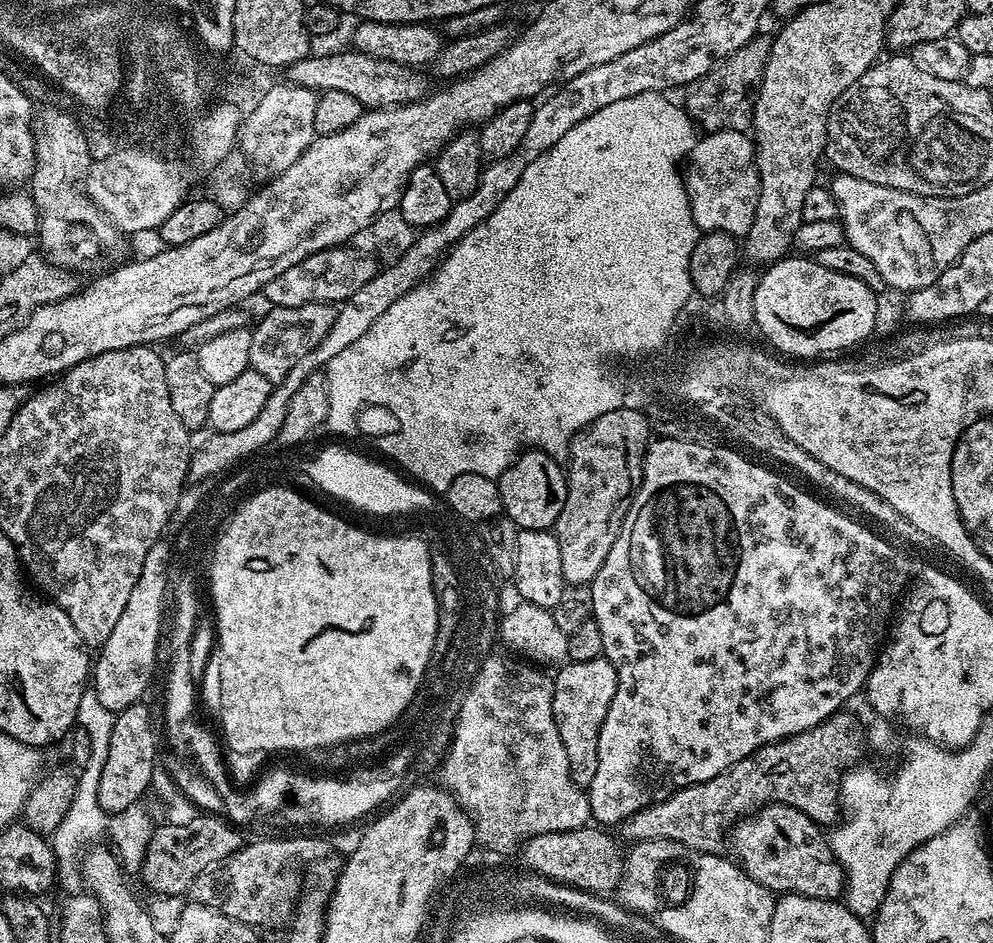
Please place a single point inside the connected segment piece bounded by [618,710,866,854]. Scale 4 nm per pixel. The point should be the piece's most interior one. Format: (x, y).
(804, 771)

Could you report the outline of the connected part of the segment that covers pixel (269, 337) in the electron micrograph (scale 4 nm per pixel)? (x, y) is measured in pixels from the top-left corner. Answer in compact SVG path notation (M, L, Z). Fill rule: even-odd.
M310 302L306 306L272 306L267 310L269 312L257 322L256 328L254 324L251 329L248 366L275 386L290 374L290 370L294 370L302 358L306 358L306 354L310 354L310 350L314 350L314 346L318 346L318 342L322 342L322 338L326 338L330 326L334 326L337 305Z

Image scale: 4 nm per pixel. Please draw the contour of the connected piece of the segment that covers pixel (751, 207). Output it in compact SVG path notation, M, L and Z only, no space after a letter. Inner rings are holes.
M710 132L701 137L693 143L686 164L686 187L694 222L701 233L728 232L743 238L756 217L760 193L753 137L748 132Z

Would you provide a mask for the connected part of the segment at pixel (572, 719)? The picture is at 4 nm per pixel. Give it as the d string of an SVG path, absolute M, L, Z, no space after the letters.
M603 658L590 662L568 662L555 673L552 681L554 698L554 722L566 746L566 758L570 762L570 778L581 786L594 782L598 770L598 734L602 722L606 722L606 710L614 702L616 693L616 667Z

